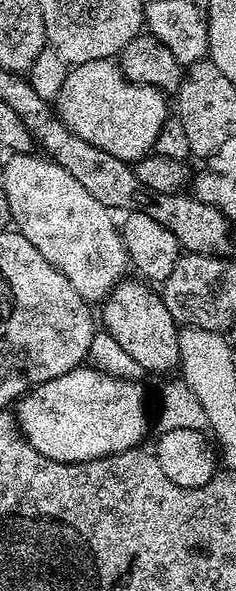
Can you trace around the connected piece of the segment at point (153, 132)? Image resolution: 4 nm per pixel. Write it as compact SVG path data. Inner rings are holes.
M98 59L74 64L68 70L65 83L61 85L61 93L53 101L54 110L59 120L77 137L84 139L97 149L109 153L118 159L138 161L143 156L152 154L157 133L165 125L169 117L167 111L168 96L155 87L131 83L120 69L118 62L111 59Z

